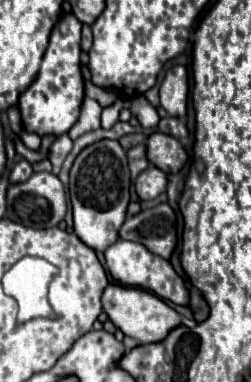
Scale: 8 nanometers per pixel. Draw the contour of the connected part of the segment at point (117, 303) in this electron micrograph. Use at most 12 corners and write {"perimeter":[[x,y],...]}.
{"perimeter":[[108,283],[102,307],[116,329],[140,343],[182,323],[154,293]]}

